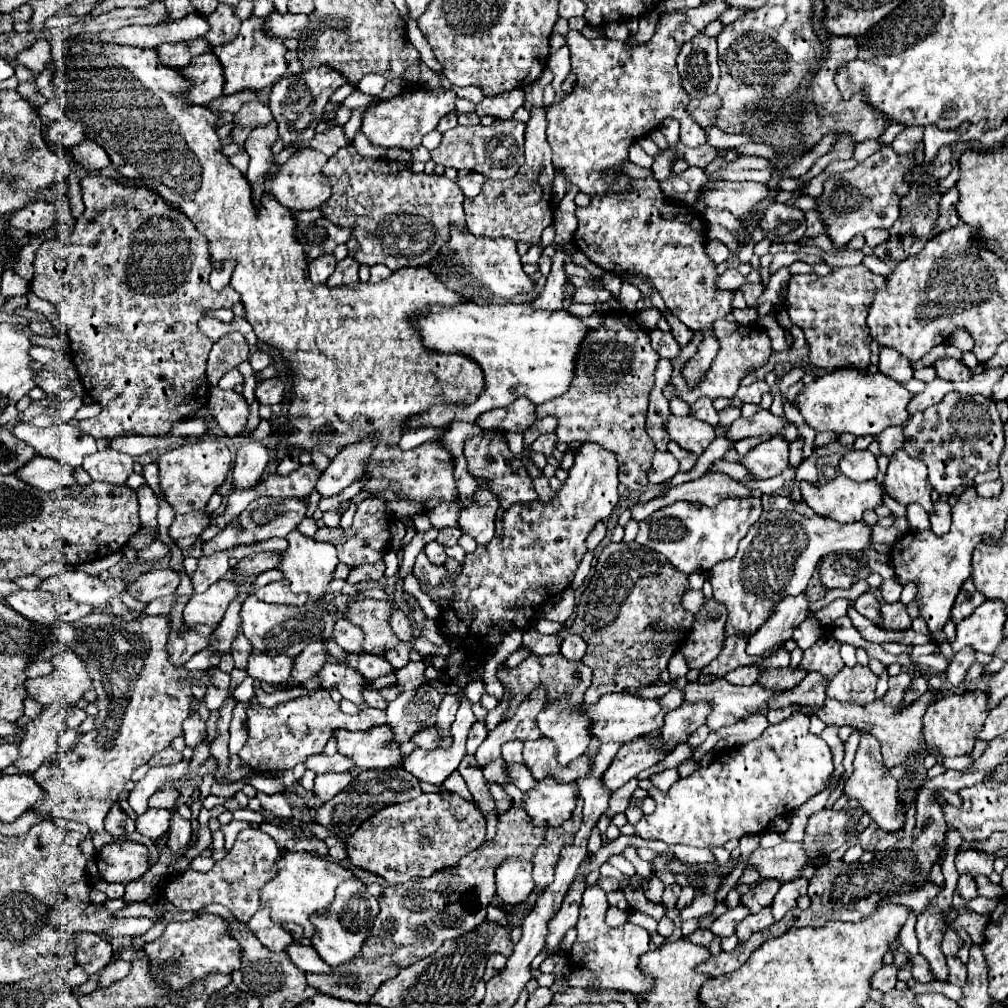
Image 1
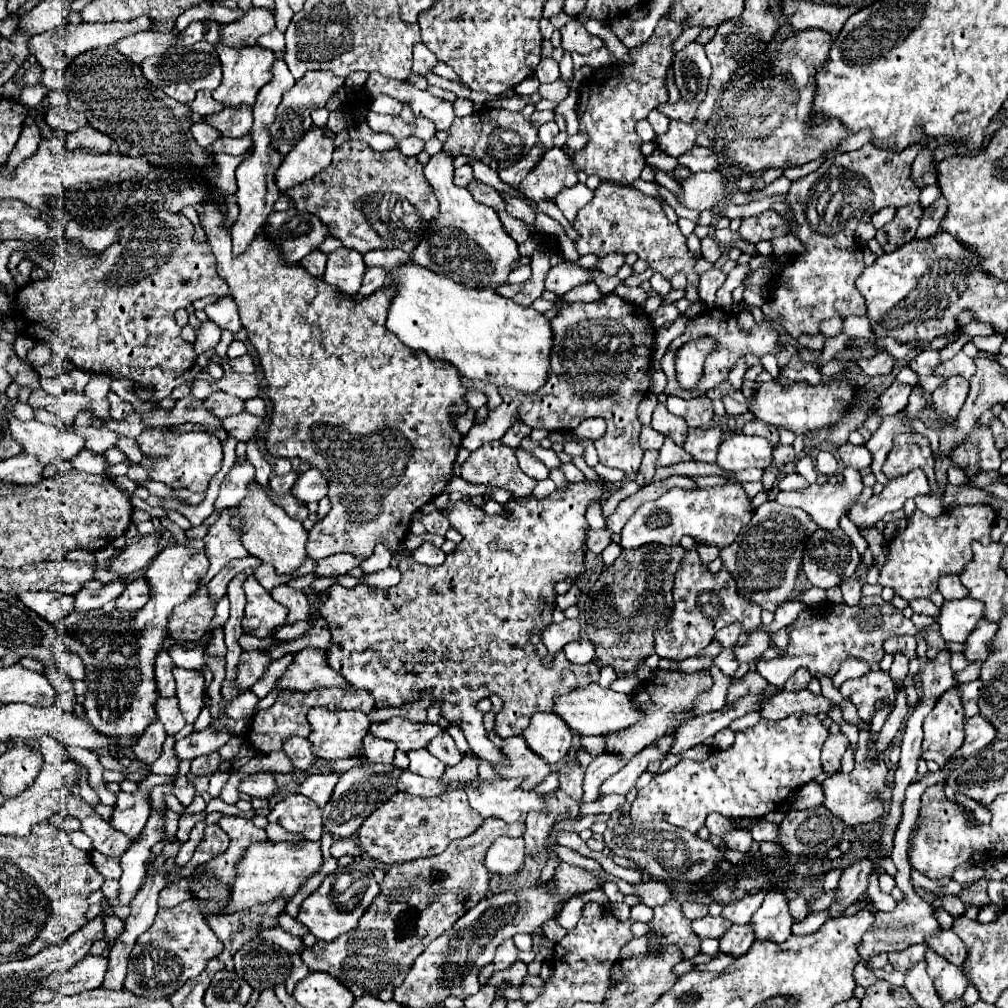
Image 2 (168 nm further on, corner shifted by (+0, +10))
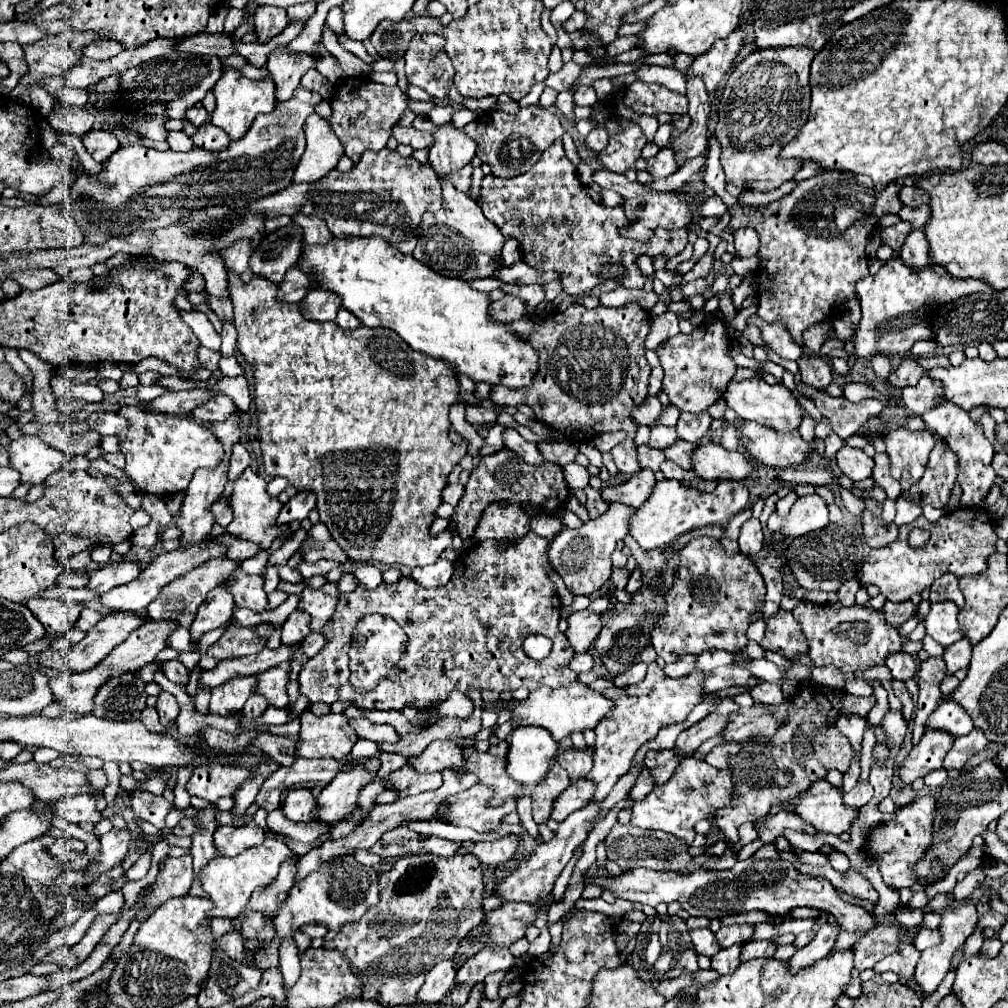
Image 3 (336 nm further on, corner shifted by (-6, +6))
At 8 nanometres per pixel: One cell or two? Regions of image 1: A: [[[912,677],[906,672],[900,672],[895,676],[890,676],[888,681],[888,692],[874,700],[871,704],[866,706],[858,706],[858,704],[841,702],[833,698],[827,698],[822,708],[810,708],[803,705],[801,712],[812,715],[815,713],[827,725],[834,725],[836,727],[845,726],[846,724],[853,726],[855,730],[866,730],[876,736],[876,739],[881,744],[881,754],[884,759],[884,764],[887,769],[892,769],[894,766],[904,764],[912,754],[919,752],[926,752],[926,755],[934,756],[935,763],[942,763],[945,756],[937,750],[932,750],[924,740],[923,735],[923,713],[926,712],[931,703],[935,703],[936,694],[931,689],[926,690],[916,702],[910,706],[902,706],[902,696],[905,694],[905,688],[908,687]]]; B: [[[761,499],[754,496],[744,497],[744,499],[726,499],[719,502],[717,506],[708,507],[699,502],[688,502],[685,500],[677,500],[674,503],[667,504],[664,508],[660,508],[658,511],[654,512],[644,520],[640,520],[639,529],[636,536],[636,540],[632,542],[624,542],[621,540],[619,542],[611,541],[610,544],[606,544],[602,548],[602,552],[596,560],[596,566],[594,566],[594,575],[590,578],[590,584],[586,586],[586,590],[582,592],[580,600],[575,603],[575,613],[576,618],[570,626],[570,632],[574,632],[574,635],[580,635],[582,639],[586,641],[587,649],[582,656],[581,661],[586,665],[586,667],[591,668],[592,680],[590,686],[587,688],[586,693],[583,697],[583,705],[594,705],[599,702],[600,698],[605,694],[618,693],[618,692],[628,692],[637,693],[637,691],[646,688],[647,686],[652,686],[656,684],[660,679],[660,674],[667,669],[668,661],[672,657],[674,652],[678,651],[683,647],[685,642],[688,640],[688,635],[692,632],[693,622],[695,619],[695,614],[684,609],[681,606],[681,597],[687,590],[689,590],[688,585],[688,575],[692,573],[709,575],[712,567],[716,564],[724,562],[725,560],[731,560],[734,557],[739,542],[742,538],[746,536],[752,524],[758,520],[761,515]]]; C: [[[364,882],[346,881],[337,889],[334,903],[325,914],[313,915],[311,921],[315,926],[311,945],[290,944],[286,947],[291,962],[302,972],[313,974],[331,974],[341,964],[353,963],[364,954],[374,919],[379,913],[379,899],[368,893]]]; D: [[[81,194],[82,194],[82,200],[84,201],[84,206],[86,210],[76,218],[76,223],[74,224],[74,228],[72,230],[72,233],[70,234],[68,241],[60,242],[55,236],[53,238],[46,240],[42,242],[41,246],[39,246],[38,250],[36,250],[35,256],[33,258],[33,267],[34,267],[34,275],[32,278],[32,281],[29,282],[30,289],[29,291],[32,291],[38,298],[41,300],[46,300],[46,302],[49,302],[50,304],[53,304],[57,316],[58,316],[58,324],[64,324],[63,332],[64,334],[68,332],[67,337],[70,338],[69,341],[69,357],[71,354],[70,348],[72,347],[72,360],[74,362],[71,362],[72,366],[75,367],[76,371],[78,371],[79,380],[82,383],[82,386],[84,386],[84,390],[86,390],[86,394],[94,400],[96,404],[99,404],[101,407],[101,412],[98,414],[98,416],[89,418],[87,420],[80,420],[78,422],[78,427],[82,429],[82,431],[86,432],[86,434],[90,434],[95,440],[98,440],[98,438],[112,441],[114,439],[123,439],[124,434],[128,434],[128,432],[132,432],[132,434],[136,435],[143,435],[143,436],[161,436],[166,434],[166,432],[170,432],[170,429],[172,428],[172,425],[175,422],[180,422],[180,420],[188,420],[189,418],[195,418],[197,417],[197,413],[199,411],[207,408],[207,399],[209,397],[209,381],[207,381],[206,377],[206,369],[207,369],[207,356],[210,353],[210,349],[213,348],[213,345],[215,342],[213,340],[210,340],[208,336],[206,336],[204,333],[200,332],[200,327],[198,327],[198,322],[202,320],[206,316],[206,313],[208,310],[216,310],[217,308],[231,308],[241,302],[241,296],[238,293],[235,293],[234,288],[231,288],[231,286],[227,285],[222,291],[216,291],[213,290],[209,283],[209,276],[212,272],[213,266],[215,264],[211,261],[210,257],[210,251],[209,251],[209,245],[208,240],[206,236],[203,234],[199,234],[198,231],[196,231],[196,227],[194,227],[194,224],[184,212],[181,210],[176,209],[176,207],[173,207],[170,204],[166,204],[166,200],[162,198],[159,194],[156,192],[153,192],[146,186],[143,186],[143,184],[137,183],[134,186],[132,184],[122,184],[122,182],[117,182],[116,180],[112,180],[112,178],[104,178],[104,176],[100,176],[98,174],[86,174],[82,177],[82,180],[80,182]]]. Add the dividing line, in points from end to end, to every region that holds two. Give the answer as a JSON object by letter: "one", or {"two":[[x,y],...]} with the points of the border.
{"A":"one","B":{"two":[[635,541],[661,553],[676,570],[687,575]]},"C":{"two":[[311,945],[321,957],[333,968]]},"D":"one"}

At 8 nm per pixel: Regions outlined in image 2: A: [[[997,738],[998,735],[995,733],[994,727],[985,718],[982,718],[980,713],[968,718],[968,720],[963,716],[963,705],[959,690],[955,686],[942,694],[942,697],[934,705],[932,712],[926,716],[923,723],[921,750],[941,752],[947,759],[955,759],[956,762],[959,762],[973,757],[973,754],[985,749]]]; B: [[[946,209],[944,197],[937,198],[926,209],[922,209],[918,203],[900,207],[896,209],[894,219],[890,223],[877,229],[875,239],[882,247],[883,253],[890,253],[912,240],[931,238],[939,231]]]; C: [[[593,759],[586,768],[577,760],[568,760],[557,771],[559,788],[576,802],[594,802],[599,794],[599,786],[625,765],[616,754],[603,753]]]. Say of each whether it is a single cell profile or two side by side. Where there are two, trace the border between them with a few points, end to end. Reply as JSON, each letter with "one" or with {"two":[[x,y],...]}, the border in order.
{"A":{"two":[[966,718],[962,726],[962,743],[951,754],[951,758]]},"B":{"two":[[924,209],[914,235],[915,239]]},"C":{"two":[[585,768],[581,786],[582,801]]}}

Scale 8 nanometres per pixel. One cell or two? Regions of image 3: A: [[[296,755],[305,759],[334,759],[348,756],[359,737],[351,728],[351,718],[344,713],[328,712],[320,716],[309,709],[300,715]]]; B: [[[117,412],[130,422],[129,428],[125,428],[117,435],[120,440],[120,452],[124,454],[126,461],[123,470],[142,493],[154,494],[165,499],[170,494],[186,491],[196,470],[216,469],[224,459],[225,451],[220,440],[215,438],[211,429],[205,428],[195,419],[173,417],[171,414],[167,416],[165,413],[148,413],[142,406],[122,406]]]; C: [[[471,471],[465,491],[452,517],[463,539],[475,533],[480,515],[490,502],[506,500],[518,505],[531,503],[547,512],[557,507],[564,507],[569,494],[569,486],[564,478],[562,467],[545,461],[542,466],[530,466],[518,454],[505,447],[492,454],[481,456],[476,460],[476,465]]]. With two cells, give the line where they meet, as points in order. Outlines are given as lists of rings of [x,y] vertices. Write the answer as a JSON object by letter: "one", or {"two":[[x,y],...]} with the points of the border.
{"A":"one","B":"one","C":"one"}

